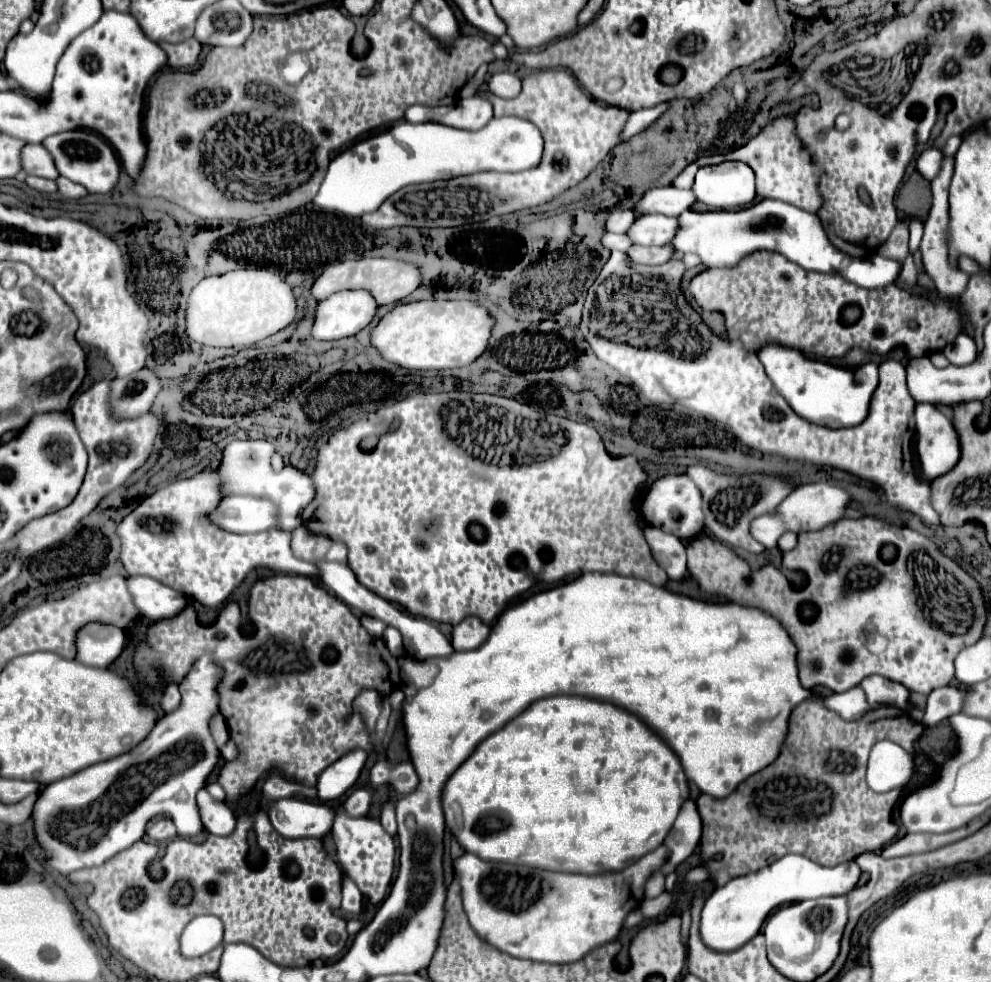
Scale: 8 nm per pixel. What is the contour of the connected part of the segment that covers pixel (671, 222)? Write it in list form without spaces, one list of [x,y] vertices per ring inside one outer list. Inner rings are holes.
[[[640,215],[626,231],[634,245],[668,245],[676,231],[676,217]]]

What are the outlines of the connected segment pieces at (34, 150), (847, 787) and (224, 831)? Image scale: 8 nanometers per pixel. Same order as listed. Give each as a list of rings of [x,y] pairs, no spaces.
[[[24,145],[20,159],[22,159],[22,171],[26,171],[26,175],[36,175],[36,177],[44,177],[44,179],[58,177],[52,157],[48,155],[48,151],[42,145]]]
[[[806,701],[798,705],[790,713],[788,733],[776,761],[772,761],[762,771],[750,775],[744,783],[736,787],[734,793],[730,793],[724,799],[716,799],[712,795],[700,793],[696,803],[698,803],[698,811],[702,813],[702,839],[700,839],[702,867],[710,871],[710,879],[716,883],[716,887],[722,887],[730,879],[758,871],[788,853],[806,855],[818,865],[834,867],[862,853],[880,851],[898,833],[898,825],[894,825],[890,817],[900,797],[900,789],[878,795],[866,787],[864,775],[866,775],[868,753],[872,745],[882,739],[896,741],[906,751],[914,751],[914,741],[920,737],[920,733],[922,733],[922,725],[912,721],[910,715],[900,709],[880,707],[880,709],[868,711],[860,719],[844,721],[836,713],[822,707],[818,701]]]
[[[206,788],[200,789],[196,795],[197,804],[200,805],[200,815],[202,815],[202,823],[206,827],[208,833],[212,835],[220,835],[220,837],[228,837],[234,827],[236,827],[236,817],[232,813],[232,809],[226,803],[218,803],[214,801]]]

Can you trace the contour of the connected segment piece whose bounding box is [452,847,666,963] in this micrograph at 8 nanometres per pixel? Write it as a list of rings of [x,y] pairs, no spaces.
[[[658,847],[656,851],[644,855],[636,863],[628,865],[620,873],[612,875],[572,875],[572,873],[552,873],[552,871],[536,871],[534,867],[514,867],[508,863],[484,863],[476,859],[476,855],[460,855],[452,859],[454,873],[458,877],[462,895],[464,895],[464,911],[476,935],[518,959],[546,961],[546,963],[572,963],[582,959],[588,951],[598,945],[610,943],[616,939],[626,915],[640,905],[644,897],[644,883],[652,871],[660,869],[666,859],[666,849]]]

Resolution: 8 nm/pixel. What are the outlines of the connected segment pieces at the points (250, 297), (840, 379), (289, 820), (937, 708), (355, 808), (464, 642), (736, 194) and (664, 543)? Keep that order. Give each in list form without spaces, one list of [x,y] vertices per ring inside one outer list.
[[[236,269],[218,277],[204,277],[186,305],[186,337],[210,347],[248,347],[294,321],[296,299],[292,287],[268,269]]]
[[[768,345],[758,353],[762,365],[766,367],[766,375],[774,383],[774,389],[802,419],[828,429],[842,429],[862,423],[868,415],[868,403],[878,385],[878,363],[870,361],[856,369],[844,369],[808,359],[800,351],[780,345]]]
[[[280,799],[270,809],[270,821],[282,837],[324,837],[338,815],[338,805],[312,803],[302,799]]]
[[[954,685],[938,687],[928,695],[928,705],[924,713],[926,725],[938,725],[940,721],[948,719],[954,713],[960,713],[962,709],[962,693]]]
[[[356,789],[352,791],[346,801],[342,803],[342,807],[346,809],[346,813],[350,817],[362,817],[368,813],[368,807],[370,807],[370,793],[366,789]]]
[[[470,615],[454,627],[452,647],[456,651],[470,651],[470,649],[478,647],[480,643],[484,643],[484,639],[488,637],[490,631],[491,628],[486,623],[482,623],[478,617]]]
[[[740,161],[700,167],[690,189],[700,203],[716,209],[744,207],[756,197],[754,171]]]
[[[644,527],[644,539],[650,545],[652,557],[668,573],[672,581],[686,577],[686,549],[676,535],[668,535],[656,527]]]

